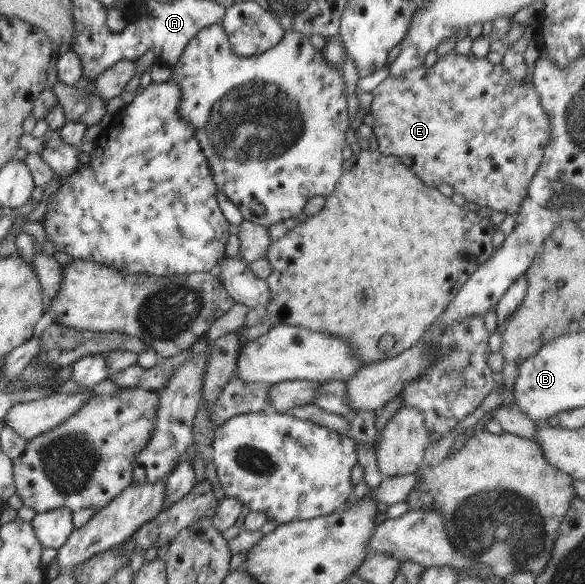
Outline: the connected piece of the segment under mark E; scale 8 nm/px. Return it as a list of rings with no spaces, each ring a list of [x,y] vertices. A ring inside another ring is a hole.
[[[452,52],[445,56],[439,56],[432,67],[427,68],[421,65],[402,76],[391,75],[370,92],[373,95],[370,108],[370,114],[374,118],[372,130],[377,139],[378,151],[386,155],[396,156],[405,166],[409,167],[411,172],[415,173],[415,176],[422,183],[430,187],[435,188],[439,184],[449,184],[454,192],[464,196],[466,201],[475,202],[480,207],[489,206],[497,212],[515,216],[518,213],[517,210],[520,208],[521,201],[527,196],[530,180],[533,180],[533,175],[541,164],[546,144],[549,144],[550,141],[550,130],[552,128],[536,90],[532,76],[523,79],[523,81],[515,81],[502,63],[493,64],[486,57],[477,58],[471,52],[466,55]]]

